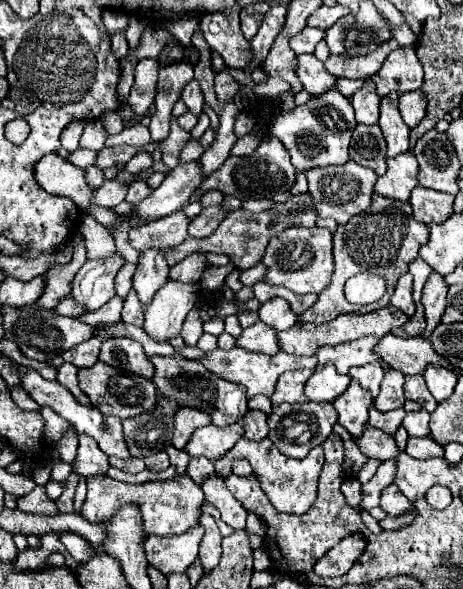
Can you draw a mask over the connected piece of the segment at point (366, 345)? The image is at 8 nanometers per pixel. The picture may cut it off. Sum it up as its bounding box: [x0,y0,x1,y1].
[314,336,378,374]

